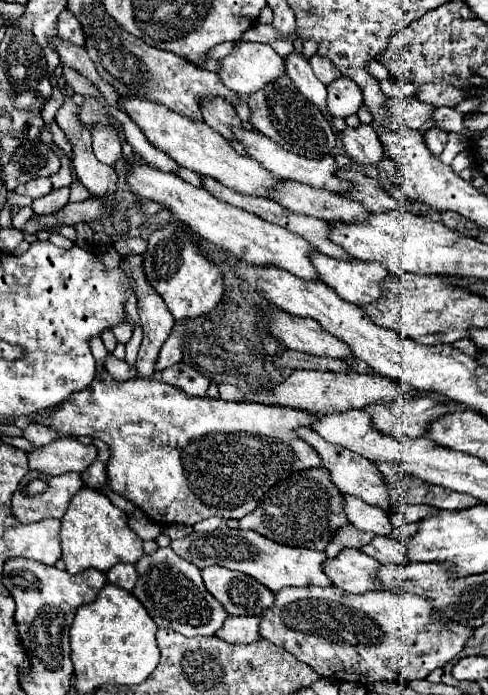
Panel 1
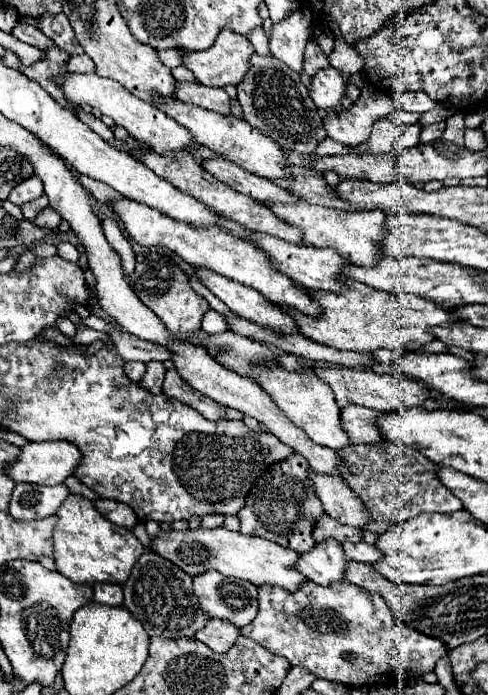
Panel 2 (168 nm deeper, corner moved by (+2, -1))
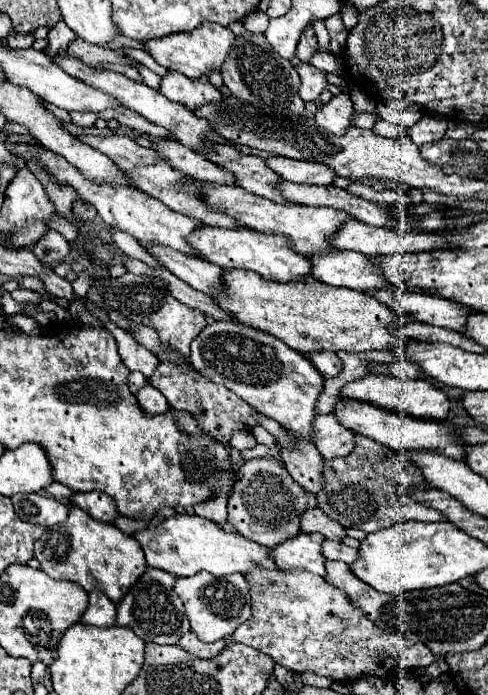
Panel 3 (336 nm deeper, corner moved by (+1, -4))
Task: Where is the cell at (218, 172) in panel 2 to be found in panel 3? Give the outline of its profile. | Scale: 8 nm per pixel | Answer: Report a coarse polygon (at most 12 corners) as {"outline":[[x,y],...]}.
{"outline":[[180,142],[152,148],[176,170],[212,184],[236,184],[230,170]]}

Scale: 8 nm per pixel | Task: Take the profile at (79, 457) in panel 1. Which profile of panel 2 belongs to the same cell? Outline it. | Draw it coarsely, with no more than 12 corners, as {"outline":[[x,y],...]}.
{"outline":[[67,441],[27,443],[5,467],[15,483],[59,485],[79,449]]}

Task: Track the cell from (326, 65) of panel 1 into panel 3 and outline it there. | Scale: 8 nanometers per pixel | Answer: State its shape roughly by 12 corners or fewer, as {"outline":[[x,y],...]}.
{"outline":[[312,26],[300,36],[296,56],[310,62],[318,52],[318,40]]}

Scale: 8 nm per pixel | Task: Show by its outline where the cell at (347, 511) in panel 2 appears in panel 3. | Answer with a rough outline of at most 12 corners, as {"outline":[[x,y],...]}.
{"outline":[[294,436],[296,450],[280,450],[292,478],[308,492],[324,488],[322,454]]}

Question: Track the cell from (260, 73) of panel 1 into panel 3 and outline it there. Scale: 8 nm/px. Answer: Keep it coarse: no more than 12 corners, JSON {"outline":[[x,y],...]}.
{"outline":[[202,24],[148,40],[154,60],[192,80],[228,60],[234,32]]}

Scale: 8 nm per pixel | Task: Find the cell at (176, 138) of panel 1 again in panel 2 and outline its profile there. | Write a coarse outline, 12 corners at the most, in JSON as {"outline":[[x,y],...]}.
{"outline":[[97,73],[53,83],[161,155],[197,145],[185,127]]}

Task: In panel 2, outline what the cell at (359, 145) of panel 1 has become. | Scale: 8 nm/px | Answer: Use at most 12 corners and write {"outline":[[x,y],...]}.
{"outline":[[361,89],[339,115],[325,117],[327,137],[355,147],[393,111],[391,95]]}

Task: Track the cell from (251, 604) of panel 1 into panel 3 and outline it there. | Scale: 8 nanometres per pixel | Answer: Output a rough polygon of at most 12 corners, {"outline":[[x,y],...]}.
{"outline":[[244,574],[178,578],[192,632],[230,636],[250,618]]}

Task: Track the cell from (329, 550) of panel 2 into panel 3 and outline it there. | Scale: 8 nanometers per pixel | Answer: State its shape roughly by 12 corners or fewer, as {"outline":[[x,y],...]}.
{"outline":[[298,534],[272,556],[280,570],[324,576],[324,538]]}

